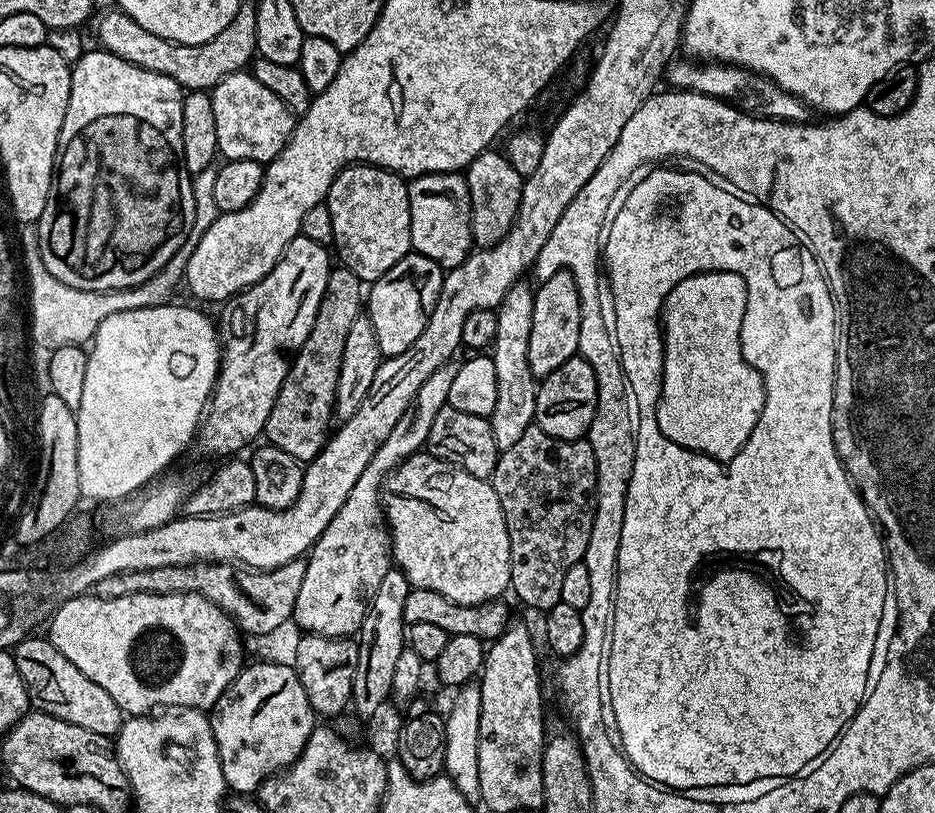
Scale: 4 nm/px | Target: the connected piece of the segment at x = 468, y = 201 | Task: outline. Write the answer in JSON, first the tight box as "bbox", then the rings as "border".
{"bbox":[408,172,474,270],"border":[[[434,172],[431,176],[418,176],[408,184],[408,197],[410,198],[410,238],[413,249],[426,258],[433,259],[444,270],[457,268],[474,248],[472,199],[467,179],[454,172]]]}

